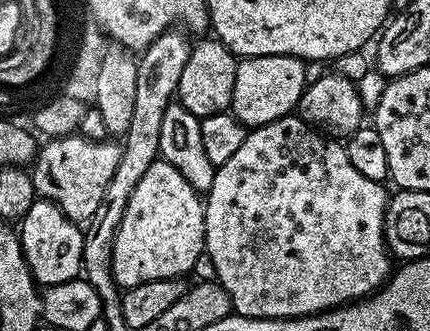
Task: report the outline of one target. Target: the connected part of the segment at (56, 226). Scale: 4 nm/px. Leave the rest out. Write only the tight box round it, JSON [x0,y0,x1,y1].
[17,198,83,288]

